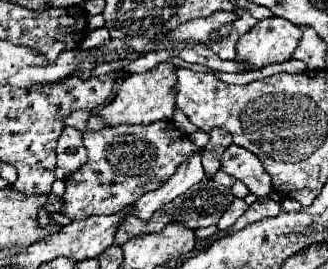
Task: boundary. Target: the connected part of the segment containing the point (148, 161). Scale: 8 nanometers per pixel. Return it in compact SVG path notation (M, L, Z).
M166 120L154 122L150 126L116 126L114 130L86 132L84 146L88 150L88 160L82 168L78 168L66 178L66 192L62 196L62 212L72 220L88 218L92 214L122 212L126 206L134 204L142 194L158 190L158 186L174 174L174 168L180 166L190 154L194 154L194 150L198 150L198 146L194 146L186 134L182 134L176 126L172 128Z

